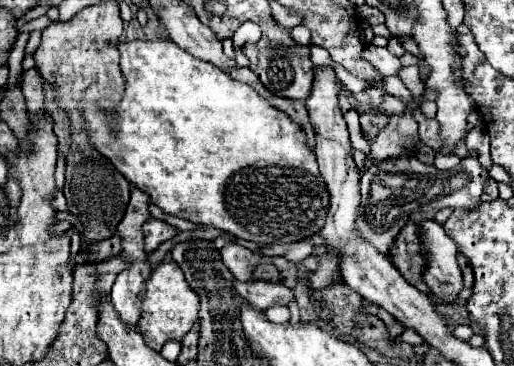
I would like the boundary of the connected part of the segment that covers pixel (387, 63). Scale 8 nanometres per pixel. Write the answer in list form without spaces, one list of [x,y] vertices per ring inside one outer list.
[[[366,45],[362,51],[362,59],[366,59],[368,63],[372,63],[372,67],[376,67],[376,71],[380,71],[380,75],[388,77],[388,75],[396,75],[400,69],[400,59],[394,57],[386,47],[376,47],[376,45]]]

